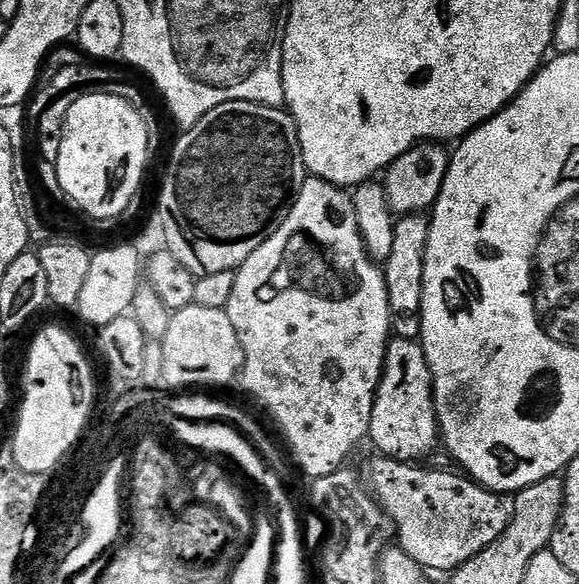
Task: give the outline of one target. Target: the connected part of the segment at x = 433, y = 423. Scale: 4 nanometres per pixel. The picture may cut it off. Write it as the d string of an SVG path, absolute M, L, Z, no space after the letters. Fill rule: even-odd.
M394 337L386 346L386 358L382 364L382 381L378 384L378 394L374 396L374 411L368 434L369 440L383 457L393 457L396 461L417 462L417 457L430 453L440 441L438 412L434 410L434 377L426 362L426 356L418 341L406 341L403 337Z

